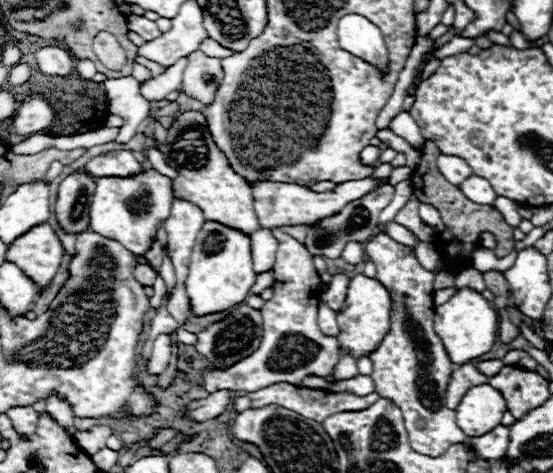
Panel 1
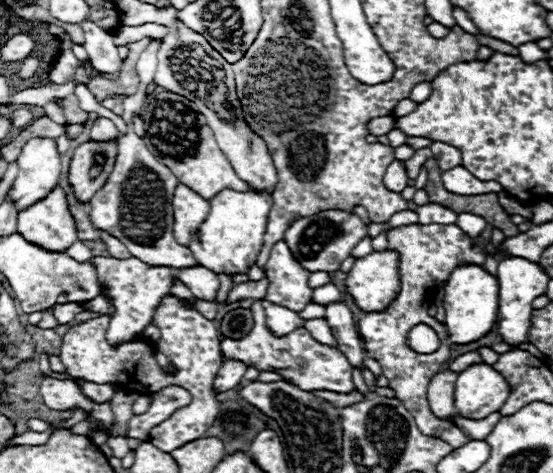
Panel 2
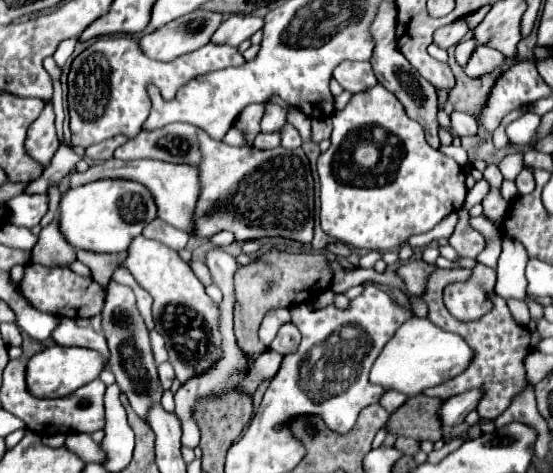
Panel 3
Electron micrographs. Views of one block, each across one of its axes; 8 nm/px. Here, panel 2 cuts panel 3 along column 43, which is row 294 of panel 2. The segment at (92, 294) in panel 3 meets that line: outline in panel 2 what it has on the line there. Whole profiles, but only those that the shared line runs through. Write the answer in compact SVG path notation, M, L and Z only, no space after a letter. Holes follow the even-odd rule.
M284 240L272 246L264 270L270 280L264 300L292 310L302 310L312 300L312 288L308 286L310 272L298 266Z

